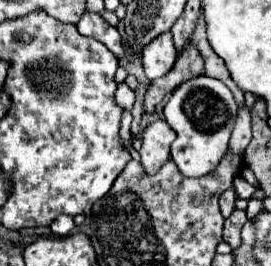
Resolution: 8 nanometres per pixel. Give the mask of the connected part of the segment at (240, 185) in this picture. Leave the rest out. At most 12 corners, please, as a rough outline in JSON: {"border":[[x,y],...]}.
{"border":[[233,179],[239,199],[253,199],[255,189],[243,179]]}

